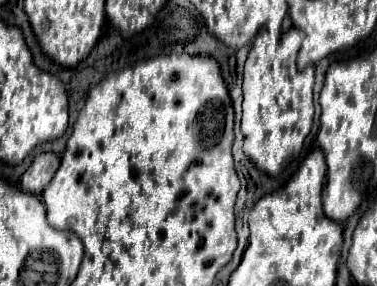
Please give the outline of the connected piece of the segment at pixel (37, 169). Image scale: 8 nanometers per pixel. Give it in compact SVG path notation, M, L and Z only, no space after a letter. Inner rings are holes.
M39 153L35 155L29 169L21 175L21 189L33 195L41 195L45 185L51 181L53 173L57 171L57 165L61 163L59 155L55 153Z

